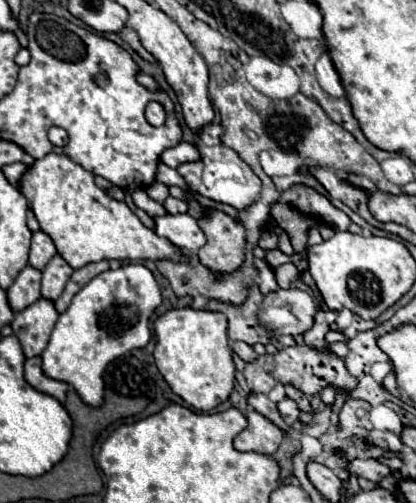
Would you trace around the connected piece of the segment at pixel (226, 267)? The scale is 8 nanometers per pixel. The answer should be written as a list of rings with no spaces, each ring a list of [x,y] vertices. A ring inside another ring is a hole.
[[[207,208],[197,222],[207,238],[207,244],[197,254],[199,262],[215,274],[237,272],[243,266],[247,252],[243,222],[217,208]]]

